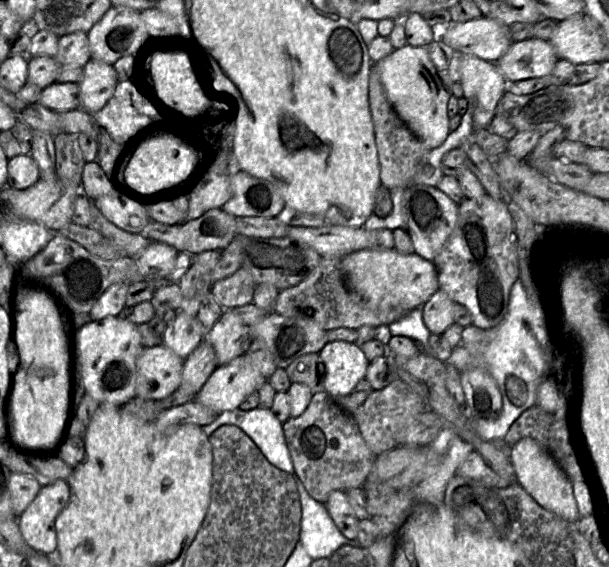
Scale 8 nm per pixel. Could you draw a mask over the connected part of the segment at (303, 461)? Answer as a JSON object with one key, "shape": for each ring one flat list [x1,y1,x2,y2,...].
{"shape":[[326,392,313,394,306,410,283,423,283,432,294,469,308,494,325,503,333,491,361,488,376,456,363,439,353,415]]}

